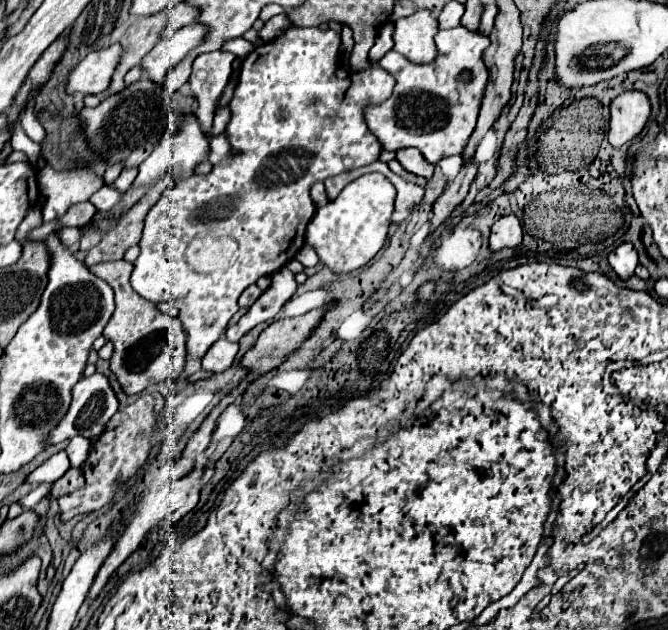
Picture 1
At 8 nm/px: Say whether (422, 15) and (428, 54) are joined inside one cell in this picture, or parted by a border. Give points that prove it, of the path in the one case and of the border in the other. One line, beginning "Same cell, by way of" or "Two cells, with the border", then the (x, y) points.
Same cell, by way of (426, 35)

